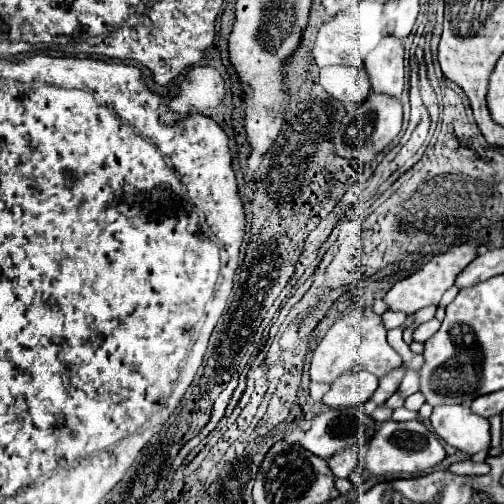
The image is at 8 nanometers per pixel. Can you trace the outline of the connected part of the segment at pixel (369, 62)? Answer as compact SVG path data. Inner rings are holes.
M384 36L366 58L366 72L374 92L400 96L404 86L404 42Z

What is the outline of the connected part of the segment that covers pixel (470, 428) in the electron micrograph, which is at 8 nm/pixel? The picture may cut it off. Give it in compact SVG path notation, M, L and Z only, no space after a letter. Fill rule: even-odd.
M440 404L430 420L434 432L462 452L476 454L482 448L490 448L490 422L462 404Z

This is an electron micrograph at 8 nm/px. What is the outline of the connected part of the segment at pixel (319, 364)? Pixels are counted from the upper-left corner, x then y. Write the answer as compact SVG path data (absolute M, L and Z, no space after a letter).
M372 306L354 308L342 314L326 332L322 342L318 342L312 364L310 364L310 380L312 382L334 382L346 370L362 370L374 374L376 378L384 378L392 370L402 366L402 358L386 340L386 326L382 318L372 310Z

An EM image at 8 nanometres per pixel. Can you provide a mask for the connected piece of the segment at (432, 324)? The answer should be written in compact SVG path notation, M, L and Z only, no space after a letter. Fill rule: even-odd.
M432 318L432 320L428 320L428 322L424 322L424 324L420 324L420 326L416 328L414 340L426 342L428 338L432 338L432 336L438 332L438 328L440 328L440 322L438 322L436 318Z

